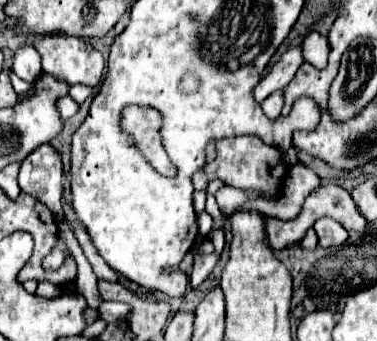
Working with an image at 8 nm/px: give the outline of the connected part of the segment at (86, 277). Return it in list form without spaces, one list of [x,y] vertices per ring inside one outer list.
[[[65,220],[59,222],[59,238],[63,238],[63,240],[67,242],[67,246],[71,248],[73,258],[75,258],[75,262],[77,262],[77,288],[79,288],[79,292],[85,296],[87,304],[97,310],[97,308],[101,306],[101,302],[103,302],[103,298],[101,298],[101,294],[99,294],[99,288],[97,288],[99,278],[97,278],[95,272],[91,270],[91,264],[87,262],[81,246],[79,246],[79,242],[77,242],[77,238],[73,236],[73,232],[69,230],[69,226],[67,226]]]

